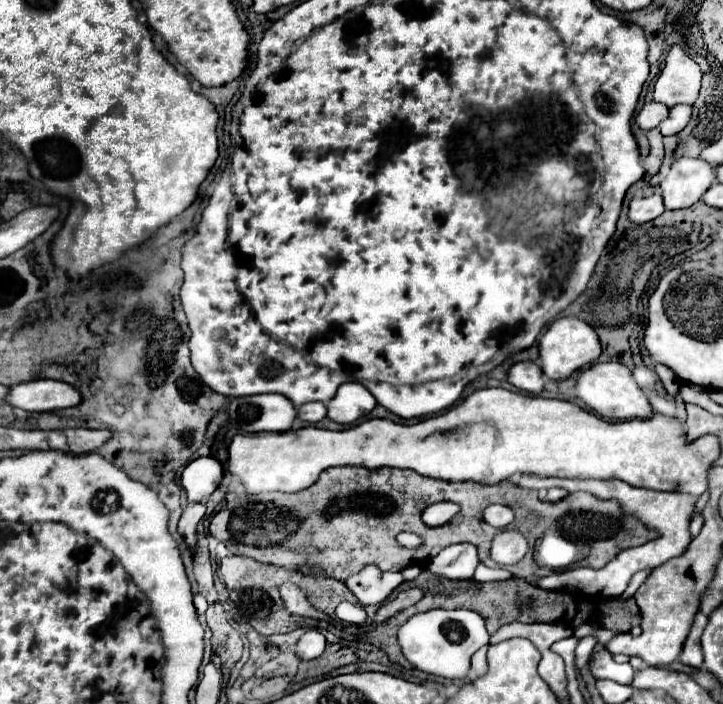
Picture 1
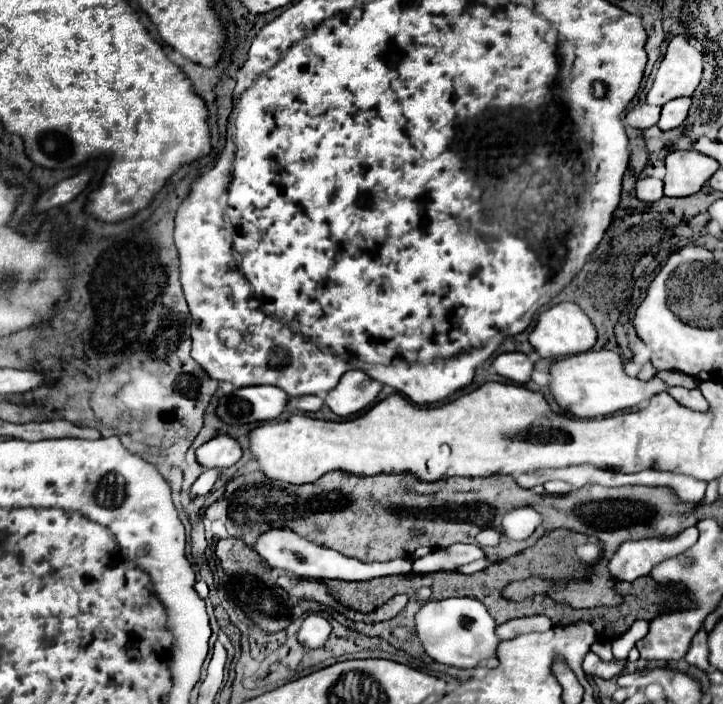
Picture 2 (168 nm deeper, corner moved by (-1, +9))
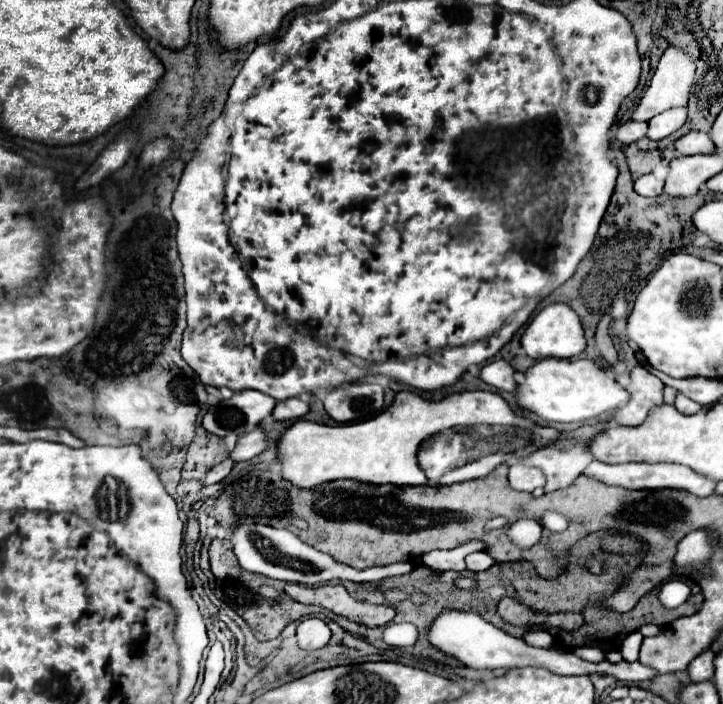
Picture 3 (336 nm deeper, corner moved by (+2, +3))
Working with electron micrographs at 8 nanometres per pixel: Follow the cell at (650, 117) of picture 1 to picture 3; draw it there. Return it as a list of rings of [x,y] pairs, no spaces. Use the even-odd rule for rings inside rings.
[[[624,122],[622,126],[618,126],[614,138],[620,144],[626,146],[626,144],[632,144],[632,142],[644,138],[646,136],[646,130],[648,130],[648,124],[646,122]]]

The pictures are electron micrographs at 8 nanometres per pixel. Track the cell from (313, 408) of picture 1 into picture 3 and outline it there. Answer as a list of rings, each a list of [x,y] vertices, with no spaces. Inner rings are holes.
[[[288,398],[288,400],[282,400],[276,404],[274,412],[272,412],[272,418],[274,420],[296,420],[296,418],[302,418],[306,416],[308,412],[308,402],[302,400],[302,398]]]

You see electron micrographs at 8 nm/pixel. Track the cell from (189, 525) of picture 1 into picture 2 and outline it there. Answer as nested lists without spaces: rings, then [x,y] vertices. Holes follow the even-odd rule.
[[[205,470],[205,472],[197,478],[197,482],[191,486],[189,496],[191,496],[191,498],[201,498],[201,496],[209,494],[211,488],[213,488],[213,484],[215,484],[215,480],[217,480],[217,476],[219,476],[219,470]]]

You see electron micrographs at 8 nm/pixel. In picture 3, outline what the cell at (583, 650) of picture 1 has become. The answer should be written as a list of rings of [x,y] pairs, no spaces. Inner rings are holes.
[[[442,612],[430,626],[428,632],[430,642],[444,650],[446,654],[458,658],[460,662],[464,662],[470,668],[524,668],[524,666],[542,666],[548,668],[550,672],[556,674],[604,674],[604,676],[616,676],[616,680],[620,682],[644,682],[644,680],[654,680],[658,676],[658,672],[652,666],[646,666],[642,662],[626,662],[622,660],[620,664],[610,664],[610,662],[602,662],[602,664],[592,664],[586,662],[582,658],[578,658],[572,650],[564,650],[564,648],[536,648],[526,644],[522,638],[514,638],[510,634],[506,634],[504,630],[492,626],[490,622],[486,622],[482,616],[474,614],[474,612]]]

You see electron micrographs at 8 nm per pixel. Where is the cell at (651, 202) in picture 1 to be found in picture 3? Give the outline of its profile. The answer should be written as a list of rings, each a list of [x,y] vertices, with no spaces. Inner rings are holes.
[[[644,174],[634,180],[634,190],[642,196],[658,196],[664,192],[664,180],[654,178],[652,174]]]

